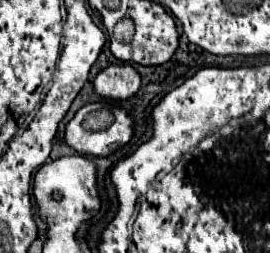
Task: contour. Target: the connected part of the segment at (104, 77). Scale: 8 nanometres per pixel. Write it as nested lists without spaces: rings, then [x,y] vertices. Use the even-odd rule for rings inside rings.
[[[130,63],[110,65],[102,69],[94,79],[94,93],[112,99],[112,101],[126,101],[140,91],[142,77]]]

